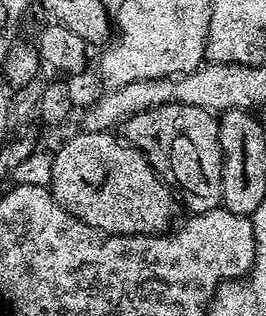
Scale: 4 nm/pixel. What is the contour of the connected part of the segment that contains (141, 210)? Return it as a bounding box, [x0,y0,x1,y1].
[52,130,177,236]

